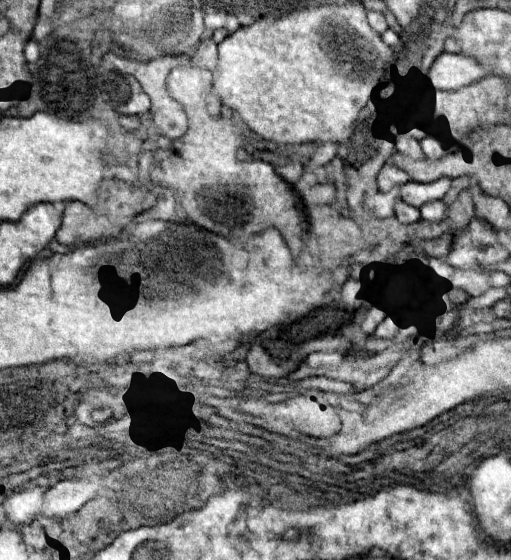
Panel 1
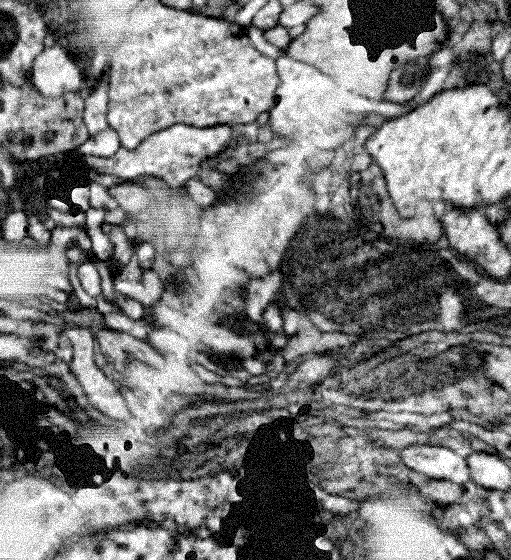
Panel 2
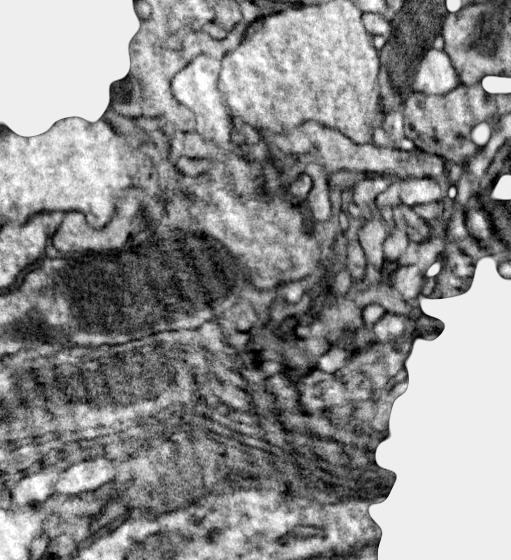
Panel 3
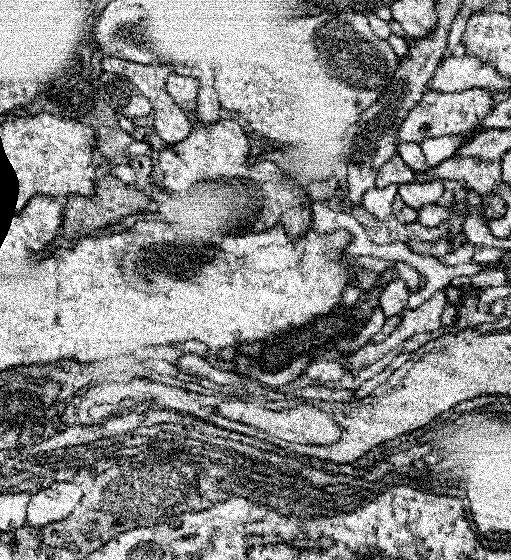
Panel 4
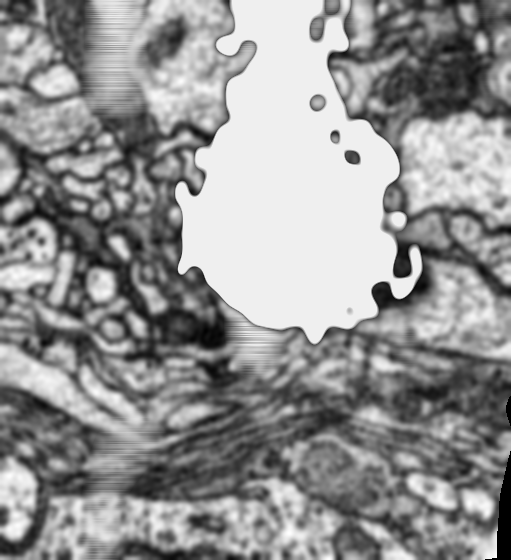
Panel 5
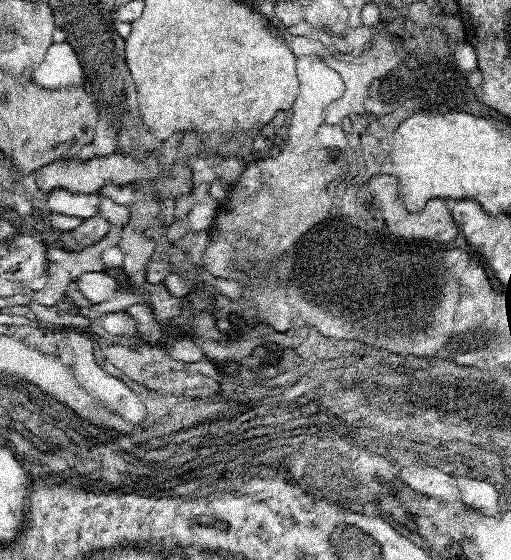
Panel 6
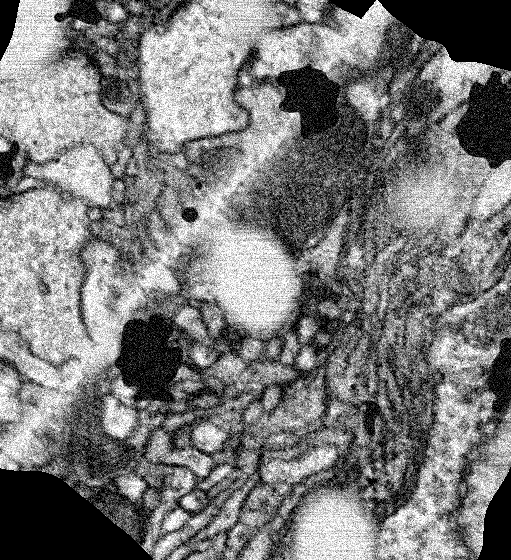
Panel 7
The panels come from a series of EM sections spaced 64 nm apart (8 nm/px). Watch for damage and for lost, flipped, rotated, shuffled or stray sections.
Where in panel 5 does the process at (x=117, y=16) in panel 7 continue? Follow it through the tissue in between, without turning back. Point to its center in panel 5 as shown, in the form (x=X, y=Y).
(x=481, y=40)

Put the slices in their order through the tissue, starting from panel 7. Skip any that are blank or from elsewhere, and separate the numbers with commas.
7, 2, 3, 6, 5, 1, 4

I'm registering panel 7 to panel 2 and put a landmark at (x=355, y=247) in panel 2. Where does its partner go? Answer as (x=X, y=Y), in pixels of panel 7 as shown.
(x=264, y=177)

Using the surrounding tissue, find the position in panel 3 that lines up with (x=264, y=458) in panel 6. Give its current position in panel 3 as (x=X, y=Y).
(x=246, y=469)

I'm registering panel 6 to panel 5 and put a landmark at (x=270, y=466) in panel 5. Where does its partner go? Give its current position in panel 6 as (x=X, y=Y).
(x=276, y=471)

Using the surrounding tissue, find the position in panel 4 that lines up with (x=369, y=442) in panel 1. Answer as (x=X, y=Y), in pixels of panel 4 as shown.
(x=373, y=445)

